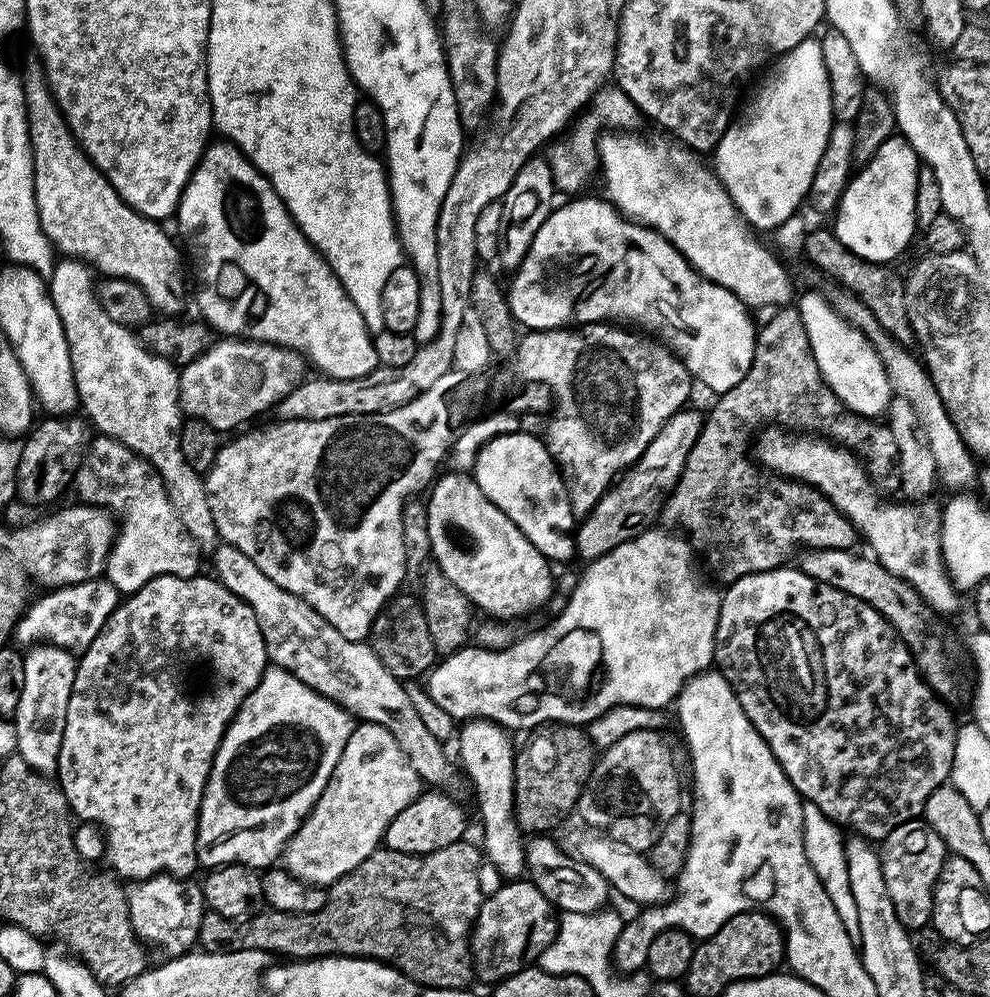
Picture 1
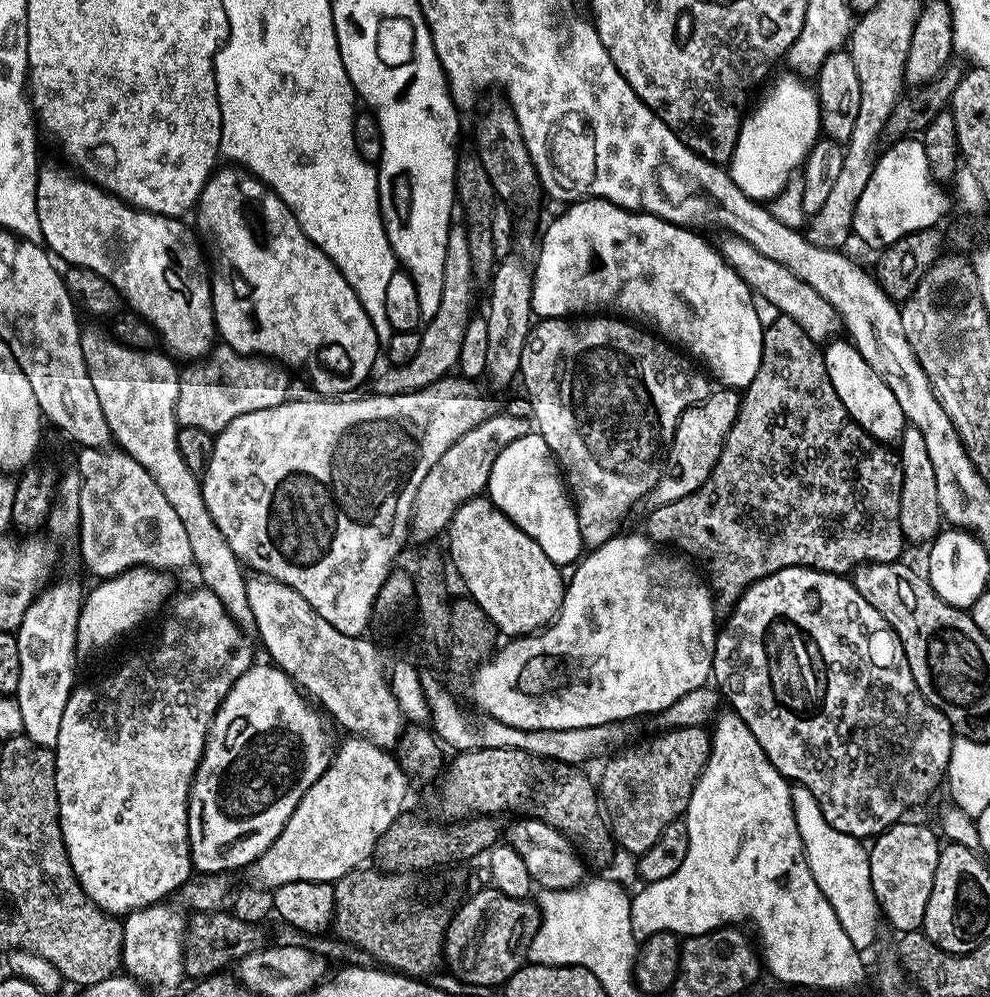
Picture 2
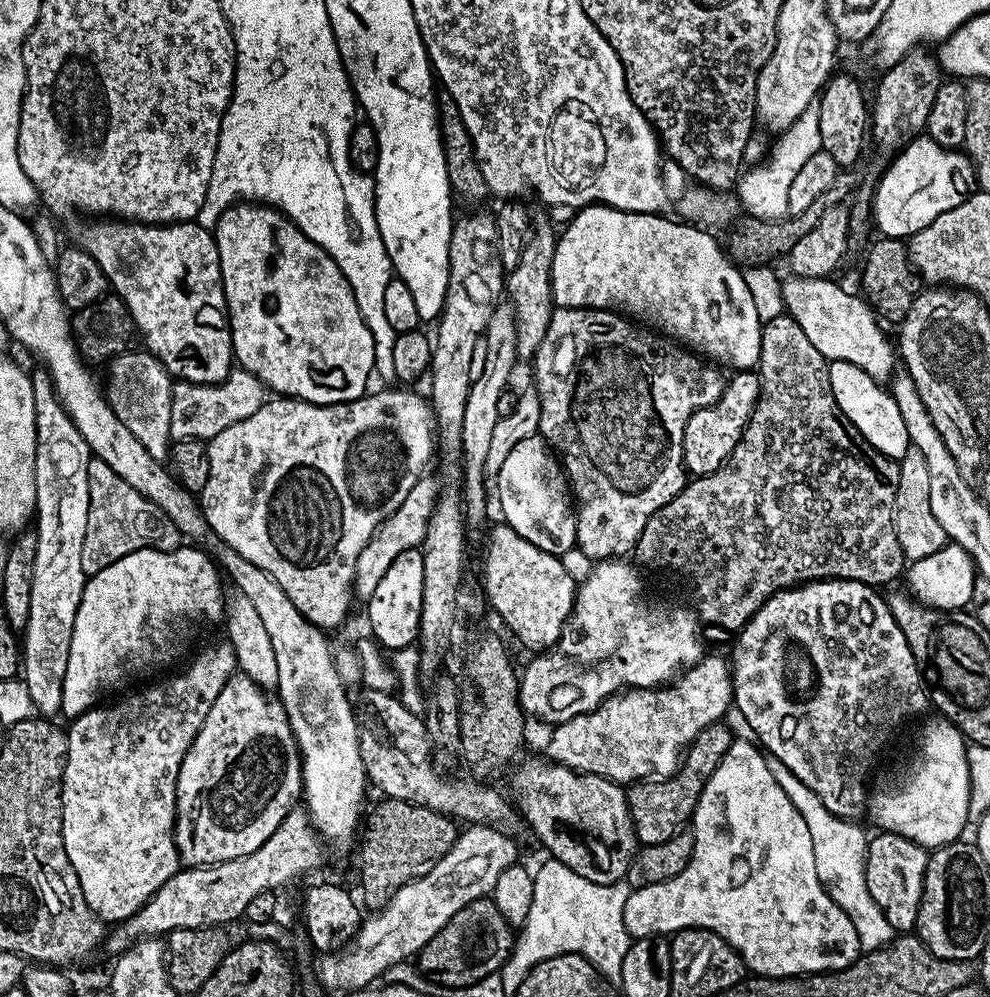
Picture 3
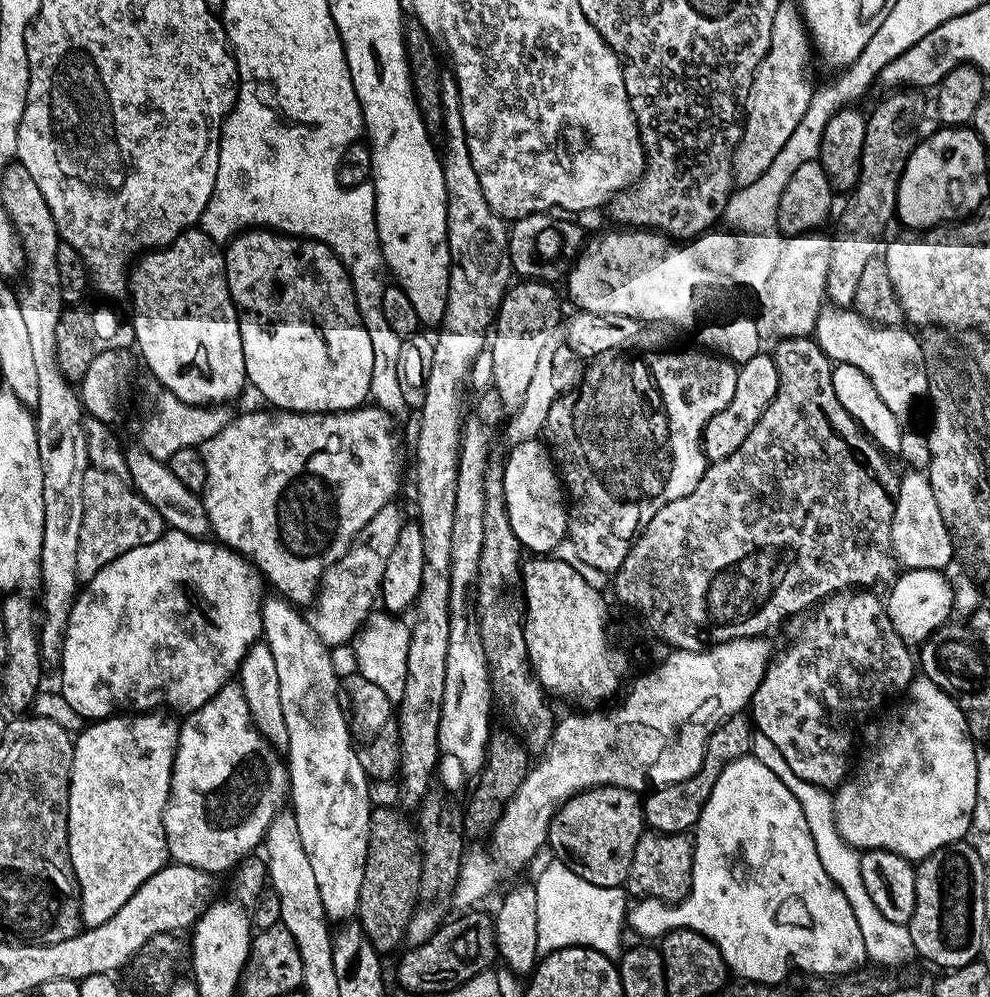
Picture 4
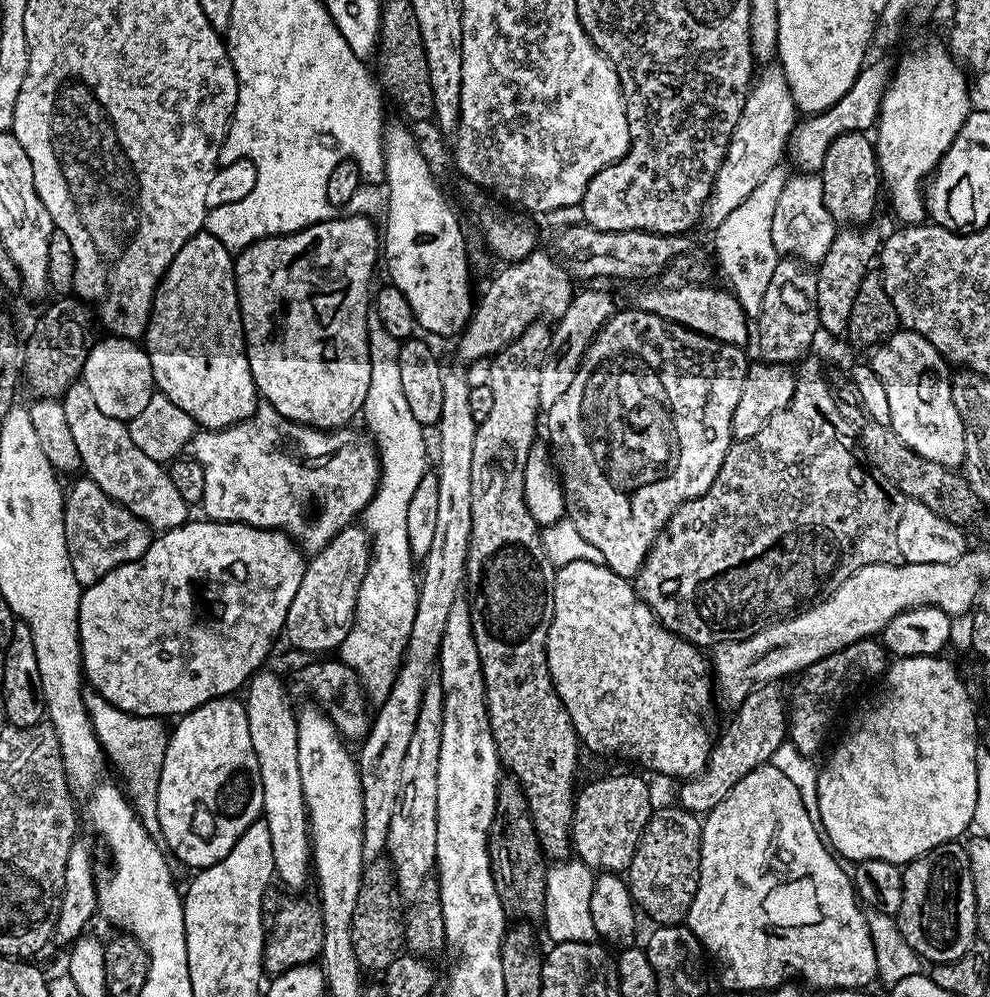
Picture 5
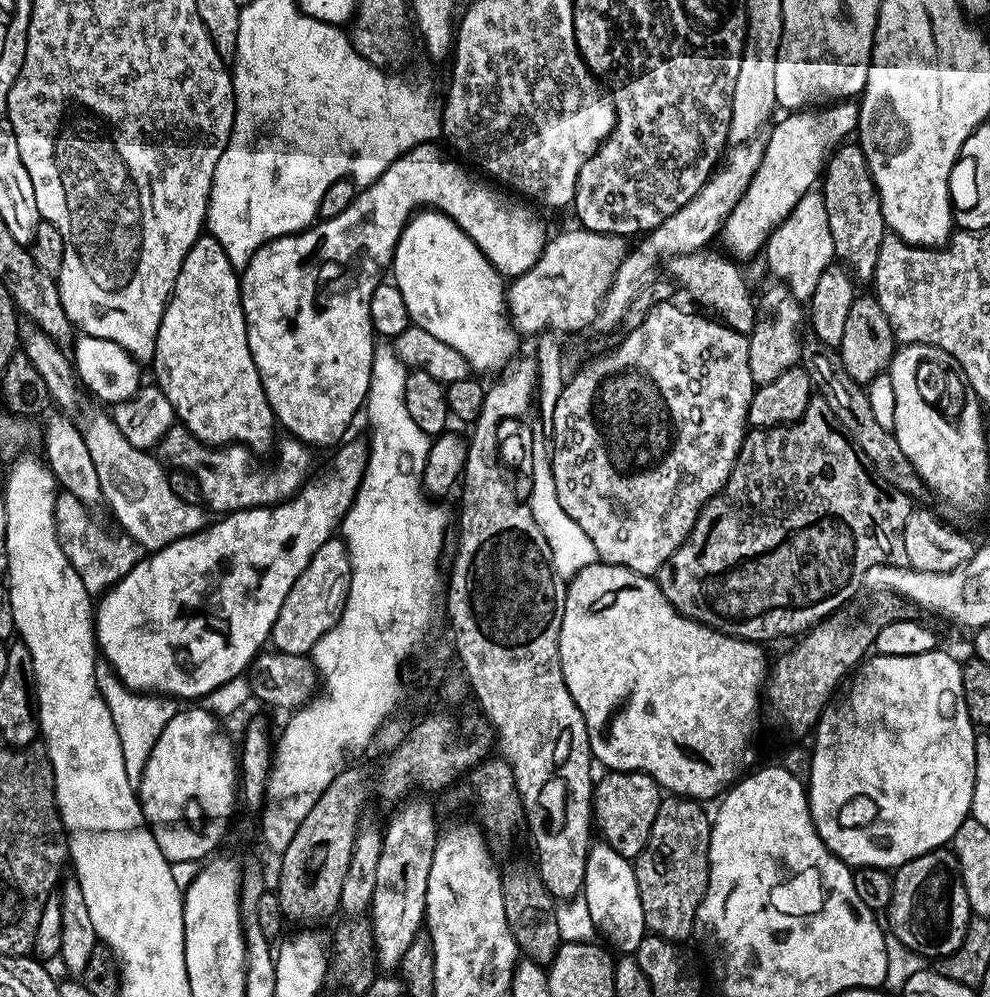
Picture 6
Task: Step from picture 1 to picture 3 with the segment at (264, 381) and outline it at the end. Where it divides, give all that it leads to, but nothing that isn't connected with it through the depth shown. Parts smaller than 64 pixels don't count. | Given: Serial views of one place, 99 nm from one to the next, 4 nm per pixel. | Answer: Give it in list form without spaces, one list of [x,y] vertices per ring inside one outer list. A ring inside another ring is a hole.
[[[239,366],[233,367],[220,384],[191,384],[185,380],[176,380],[172,385],[170,402],[170,437],[172,440],[194,438],[210,441],[218,434],[222,434],[226,426],[234,426],[234,422],[242,422],[242,418],[258,414],[258,410],[265,402],[264,383]]]

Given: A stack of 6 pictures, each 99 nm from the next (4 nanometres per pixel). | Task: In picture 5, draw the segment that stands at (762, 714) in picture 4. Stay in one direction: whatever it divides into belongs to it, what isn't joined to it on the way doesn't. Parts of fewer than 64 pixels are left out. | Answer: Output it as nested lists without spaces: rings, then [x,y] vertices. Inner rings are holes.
[[[869,638],[854,642],[804,669],[799,677],[800,685],[797,686],[796,693],[790,696],[790,703],[786,708],[790,743],[798,746],[802,755],[815,757],[814,754],[823,746],[844,699],[855,688],[862,687],[867,680],[872,680],[875,676],[883,677],[888,671],[889,663],[890,656],[883,643],[879,639]]]

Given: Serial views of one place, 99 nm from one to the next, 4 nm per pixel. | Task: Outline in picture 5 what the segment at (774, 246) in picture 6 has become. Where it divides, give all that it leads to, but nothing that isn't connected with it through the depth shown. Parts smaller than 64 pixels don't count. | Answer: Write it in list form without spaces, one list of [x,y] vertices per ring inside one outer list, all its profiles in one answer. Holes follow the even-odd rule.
[[[789,175],[782,190],[782,198],[778,198],[778,206],[774,206],[774,218],[770,226],[770,238],[774,238],[777,253],[781,257],[795,258],[809,266],[819,265],[826,250],[830,250],[830,242],[834,242],[837,231],[838,225],[824,205],[820,175]]]

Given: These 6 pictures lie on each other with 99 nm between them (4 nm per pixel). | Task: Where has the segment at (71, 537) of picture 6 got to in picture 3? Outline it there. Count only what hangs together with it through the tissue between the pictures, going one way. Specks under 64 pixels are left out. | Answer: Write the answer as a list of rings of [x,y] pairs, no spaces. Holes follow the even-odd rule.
[[[93,458],[88,464],[90,482],[90,514],[86,514],[86,539],[82,542],[82,570],[85,577],[98,570],[106,570],[110,562],[134,554],[143,548],[161,548],[168,552],[181,543],[180,531],[154,502],[150,502],[126,478],[118,478],[106,462]]]

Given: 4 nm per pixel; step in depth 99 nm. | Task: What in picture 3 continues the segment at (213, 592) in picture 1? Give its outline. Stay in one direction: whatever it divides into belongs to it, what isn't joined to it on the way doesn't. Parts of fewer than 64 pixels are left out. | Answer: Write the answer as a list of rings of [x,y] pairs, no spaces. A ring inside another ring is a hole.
[[[221,642],[205,652],[200,652],[188,664],[185,672],[164,680],[161,684],[152,684],[141,692],[132,692],[113,704],[107,702],[83,712],[81,716],[67,725],[68,753],[64,759],[64,777],[62,778],[62,842],[66,854],[70,858],[70,866],[74,866],[74,874],[78,874],[78,882],[82,886],[84,900],[90,906],[94,915],[105,922],[123,922],[133,916],[148,899],[163,886],[178,870],[178,853],[176,850],[176,783],[178,770],[182,766],[182,758],[190,750],[198,730],[202,730],[202,722],[206,722],[206,714],[210,714],[210,706],[214,706],[214,698],[222,694],[222,686],[237,671],[236,655],[231,644]]]

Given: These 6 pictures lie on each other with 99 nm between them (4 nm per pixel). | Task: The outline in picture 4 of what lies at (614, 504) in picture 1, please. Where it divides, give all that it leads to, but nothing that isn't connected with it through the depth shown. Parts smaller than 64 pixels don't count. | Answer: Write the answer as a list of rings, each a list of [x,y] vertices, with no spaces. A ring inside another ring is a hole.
[[[761,350],[754,358],[750,358],[736,370],[736,385],[734,386],[734,398],[726,406],[726,410],[718,410],[714,418],[704,428],[704,454],[709,461],[715,462],[730,458],[742,442],[746,442],[746,434],[754,430],[758,418],[766,414],[766,406],[774,402],[774,394],[778,394],[778,368],[774,366],[771,355]]]

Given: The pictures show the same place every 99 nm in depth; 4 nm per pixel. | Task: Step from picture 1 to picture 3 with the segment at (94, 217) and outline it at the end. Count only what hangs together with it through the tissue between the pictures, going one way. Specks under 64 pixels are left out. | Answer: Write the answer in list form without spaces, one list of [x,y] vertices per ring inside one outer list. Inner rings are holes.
[[[97,220],[97,224],[81,226],[79,247],[98,262],[111,291],[130,310],[143,347],[176,380],[222,383],[234,367],[234,357],[215,235],[195,222],[138,224]]]

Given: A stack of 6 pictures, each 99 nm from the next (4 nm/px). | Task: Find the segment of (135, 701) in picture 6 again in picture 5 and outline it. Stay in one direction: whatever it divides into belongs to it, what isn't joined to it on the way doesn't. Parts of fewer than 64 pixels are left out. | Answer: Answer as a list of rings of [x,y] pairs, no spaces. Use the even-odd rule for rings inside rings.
[[[91,690],[84,692],[84,708],[92,720],[92,729],[105,751],[105,757],[125,779],[122,779],[122,782],[129,797],[129,804],[146,832],[157,843],[161,843],[163,836],[161,823],[158,821],[157,790],[169,738],[168,728],[164,726],[165,721],[159,717],[130,715],[129,712],[118,710]]]

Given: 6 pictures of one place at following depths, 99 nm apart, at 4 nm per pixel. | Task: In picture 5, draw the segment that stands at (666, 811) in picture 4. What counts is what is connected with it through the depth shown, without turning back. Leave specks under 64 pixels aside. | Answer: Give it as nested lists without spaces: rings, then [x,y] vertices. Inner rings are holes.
[[[776,682],[761,684],[753,688],[752,693],[741,704],[735,705],[733,712],[736,713],[733,714],[732,721],[725,726],[724,733],[718,736],[713,743],[712,752],[708,755],[708,767],[703,768],[697,776],[685,779],[681,783],[684,785],[680,788],[679,807],[697,814],[712,812],[714,806],[718,806],[718,802],[722,802],[722,798],[726,798],[726,794],[730,794],[730,790],[734,786],[738,786],[738,782],[742,782],[742,778],[746,778],[746,774],[750,774],[755,768],[760,768],[771,761],[774,750],[778,750],[778,746],[782,746],[789,739],[786,696],[780,693],[780,687],[781,685]]]

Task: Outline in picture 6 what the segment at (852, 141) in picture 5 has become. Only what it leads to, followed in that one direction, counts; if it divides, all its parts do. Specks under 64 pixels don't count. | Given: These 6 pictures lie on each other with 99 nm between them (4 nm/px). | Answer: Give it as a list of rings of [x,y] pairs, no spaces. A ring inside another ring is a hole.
[[[841,143],[829,155],[822,173],[822,191],[826,218],[830,222],[830,234],[834,238],[835,259],[847,268],[857,281],[871,281],[876,274],[878,250],[886,234],[886,225],[880,196],[872,181],[866,154],[860,149],[859,143]]]

